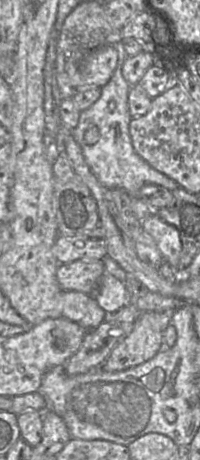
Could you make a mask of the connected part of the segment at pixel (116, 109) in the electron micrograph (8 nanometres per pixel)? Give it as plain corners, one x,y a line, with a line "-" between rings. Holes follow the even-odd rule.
122,41
114,45
118,52
117,66
109,82
101,88
99,99
88,109
81,111
78,125
73,129
73,136
80,146
85,161
98,181
107,189
124,189
130,195
138,195
145,185
154,184
173,191
178,183
151,167
135,151
129,133
132,117
128,108
128,93
131,85
123,78
122,66
128,57
-
91,127
99,130
99,140
94,145
85,141
85,133

